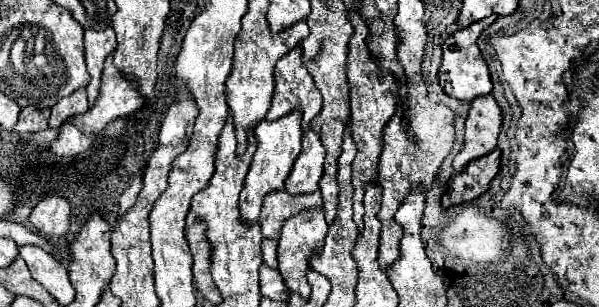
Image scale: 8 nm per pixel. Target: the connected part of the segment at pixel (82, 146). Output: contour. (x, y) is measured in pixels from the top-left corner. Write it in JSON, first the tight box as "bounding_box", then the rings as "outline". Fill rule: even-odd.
{"bounding_box":[51,119,93,157],"outline":[[[67,119],[59,129],[57,139],[51,143],[51,151],[59,157],[73,157],[87,151],[91,143],[93,143],[93,135],[83,133],[79,127],[73,125],[71,119]]]}

